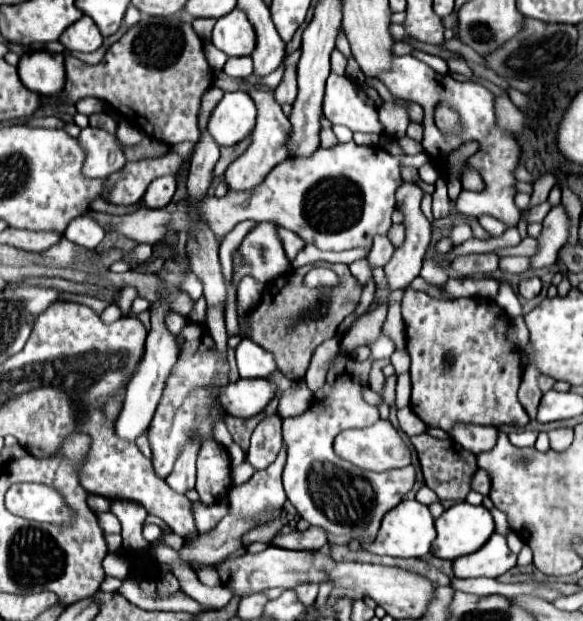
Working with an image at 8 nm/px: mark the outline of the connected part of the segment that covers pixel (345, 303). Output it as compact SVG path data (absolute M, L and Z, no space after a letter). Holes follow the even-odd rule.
M316 263L316 265L304 265L292 269L286 275L272 281L264 289L260 305L246 317L246 329L238 327L236 331L238 337L248 337L254 343L262 345L266 351L270 351L278 363L278 369L292 381L304 377L316 347L336 335L338 325L344 321L344 317L354 313L362 295L362 283L352 277L348 265L328 265L328 263ZM316 265L326 265L334 269L340 277L340 287L326 293L308 291L302 285L302 279ZM324 305L326 305L326 315L324 315Z

